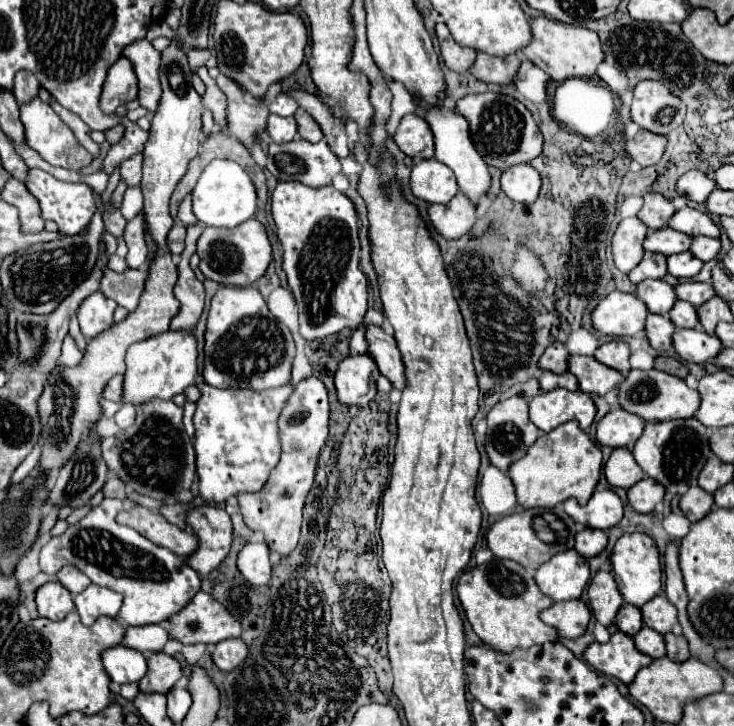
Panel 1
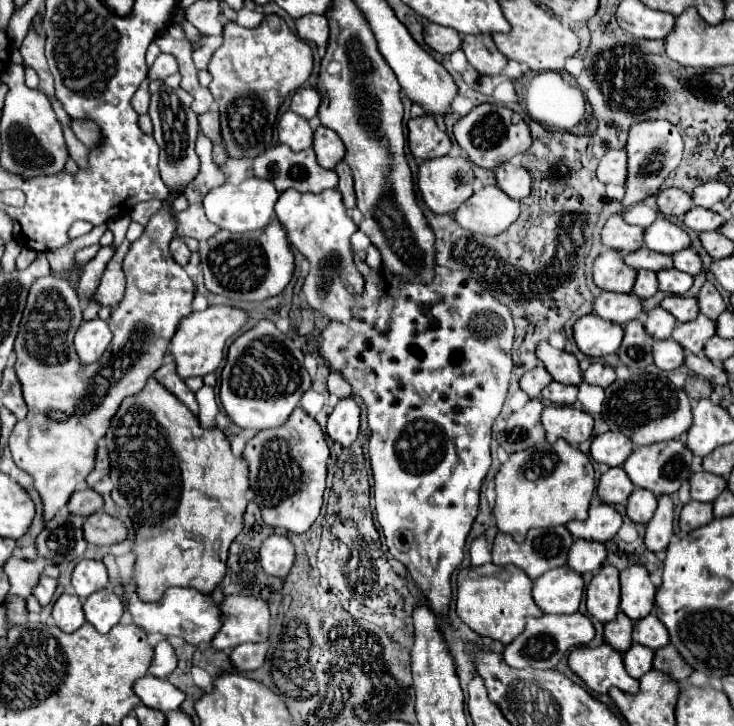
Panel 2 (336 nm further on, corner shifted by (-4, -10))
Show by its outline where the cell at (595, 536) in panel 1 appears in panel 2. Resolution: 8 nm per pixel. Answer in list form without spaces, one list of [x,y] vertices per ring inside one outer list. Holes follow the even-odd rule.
[[[574,539],[572,551],[568,551],[568,567],[580,575],[592,573],[606,561],[606,547],[596,541]]]

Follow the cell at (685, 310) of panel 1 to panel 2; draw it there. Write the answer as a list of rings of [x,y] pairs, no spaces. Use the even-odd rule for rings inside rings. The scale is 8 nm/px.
[[[660,307],[646,311],[644,329],[646,329],[654,339],[668,339],[668,337],[672,335],[672,329],[674,329],[674,327],[676,327],[676,319],[674,319],[668,311],[664,311],[664,309],[660,309]]]

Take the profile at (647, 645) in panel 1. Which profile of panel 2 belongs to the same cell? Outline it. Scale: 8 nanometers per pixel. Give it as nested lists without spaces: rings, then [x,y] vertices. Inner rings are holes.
[[[634,643],[624,653],[624,665],[626,665],[628,675],[634,677],[634,679],[640,679],[644,673],[648,673],[652,669],[652,659],[654,659],[654,651],[652,649]]]

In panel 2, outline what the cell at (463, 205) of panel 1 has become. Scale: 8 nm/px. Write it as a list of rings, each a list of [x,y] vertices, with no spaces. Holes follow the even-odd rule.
[[[486,185],[476,191],[468,203],[462,203],[454,217],[472,233],[498,235],[510,227],[518,213],[518,201],[508,197],[496,185]]]

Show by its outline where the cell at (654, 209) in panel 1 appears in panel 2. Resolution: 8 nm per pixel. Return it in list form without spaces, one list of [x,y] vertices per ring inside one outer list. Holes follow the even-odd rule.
[[[614,215],[606,221],[604,229],[602,229],[602,245],[620,253],[630,253],[626,249],[640,249],[644,247],[644,229],[636,227],[636,225],[628,225],[622,215]]]

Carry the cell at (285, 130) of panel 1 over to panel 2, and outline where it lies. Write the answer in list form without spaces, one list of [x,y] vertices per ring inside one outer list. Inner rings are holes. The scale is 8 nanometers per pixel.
[[[286,111],[278,121],[280,143],[286,143],[292,151],[302,151],[312,147],[312,127],[294,111]]]

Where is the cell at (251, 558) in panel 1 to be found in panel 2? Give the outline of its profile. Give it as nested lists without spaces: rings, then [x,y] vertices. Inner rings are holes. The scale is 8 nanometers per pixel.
[[[274,533],[260,547],[260,563],[268,575],[284,579],[294,563],[294,545],[286,535]]]

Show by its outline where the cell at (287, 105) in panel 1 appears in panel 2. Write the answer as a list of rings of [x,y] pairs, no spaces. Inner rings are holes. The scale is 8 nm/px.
[[[302,87],[292,95],[292,103],[290,109],[296,111],[298,115],[302,115],[304,119],[312,119],[318,113],[320,107],[320,93],[314,87]]]

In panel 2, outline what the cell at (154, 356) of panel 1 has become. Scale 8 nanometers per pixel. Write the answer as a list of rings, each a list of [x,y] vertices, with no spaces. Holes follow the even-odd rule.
[[[212,305],[206,311],[194,311],[186,319],[182,319],[176,335],[172,337],[170,343],[170,353],[174,355],[178,375],[182,379],[192,377],[192,375],[208,375],[212,373],[224,355],[224,345],[230,337],[234,337],[248,321],[248,313],[238,307],[228,307],[228,305]]]

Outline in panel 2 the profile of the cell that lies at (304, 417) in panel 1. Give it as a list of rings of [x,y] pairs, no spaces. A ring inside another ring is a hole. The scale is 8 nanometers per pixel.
[[[296,407],[278,429],[258,431],[246,443],[242,455],[250,467],[250,489],[262,509],[262,519],[284,531],[308,531],[320,515],[322,493],[326,489],[326,461],[330,457],[326,437],[316,419]]]

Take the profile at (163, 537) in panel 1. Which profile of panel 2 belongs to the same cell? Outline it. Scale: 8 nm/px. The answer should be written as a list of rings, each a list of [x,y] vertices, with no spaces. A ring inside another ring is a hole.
[[[98,511],[84,519],[84,539],[92,545],[114,545],[126,539],[126,527],[112,515]]]

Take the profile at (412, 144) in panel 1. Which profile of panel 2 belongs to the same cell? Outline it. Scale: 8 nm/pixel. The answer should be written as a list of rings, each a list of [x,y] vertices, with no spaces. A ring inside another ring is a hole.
[[[422,115],[408,121],[408,147],[418,161],[448,155],[452,141],[432,115]]]

